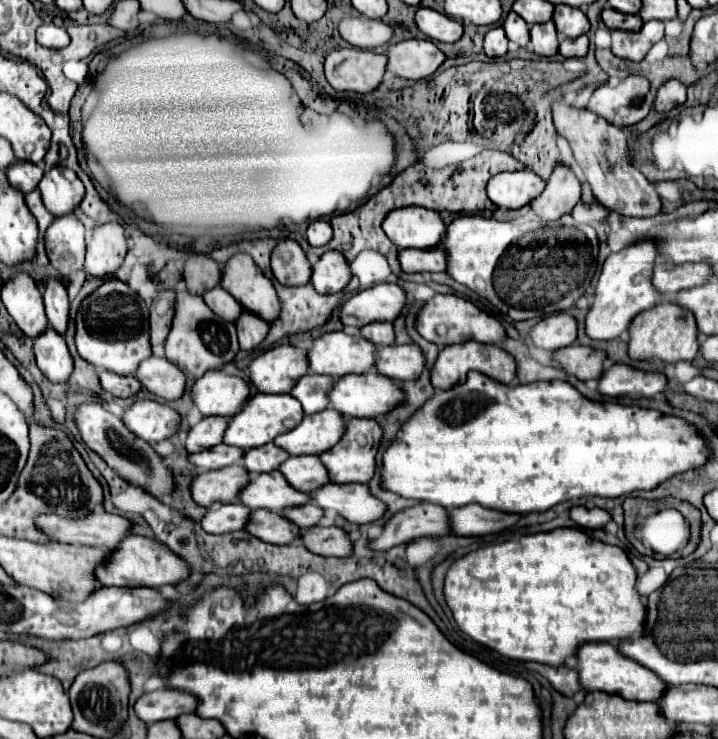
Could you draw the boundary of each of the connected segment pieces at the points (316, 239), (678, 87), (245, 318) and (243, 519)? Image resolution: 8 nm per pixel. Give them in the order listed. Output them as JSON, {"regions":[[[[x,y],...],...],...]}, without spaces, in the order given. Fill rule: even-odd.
{"regions":[[[[319,219],[319,221],[313,221],[309,227],[307,227],[307,241],[311,247],[321,247],[321,245],[327,245],[329,239],[331,239],[333,231],[331,231],[331,223],[325,221],[325,219]]],[[[673,77],[659,87],[657,99],[655,99],[655,109],[669,111],[673,107],[679,107],[685,103],[685,97],[687,97],[687,85]]],[[[247,309],[241,311],[241,317],[237,317],[235,325],[237,325],[237,335],[239,335],[239,345],[241,349],[247,349],[247,351],[257,347],[269,331],[269,323],[249,313]]],[[[233,501],[233,503],[209,507],[205,517],[199,523],[207,533],[221,535],[221,533],[243,529],[247,523],[247,517],[249,517],[249,509],[243,503]]]]}

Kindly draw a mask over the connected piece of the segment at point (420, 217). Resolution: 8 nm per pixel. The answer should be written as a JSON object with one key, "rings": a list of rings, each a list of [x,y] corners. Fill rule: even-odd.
{"rings":[[[401,207],[383,221],[383,231],[399,249],[431,249],[445,235],[445,223],[437,211],[425,207]]]}

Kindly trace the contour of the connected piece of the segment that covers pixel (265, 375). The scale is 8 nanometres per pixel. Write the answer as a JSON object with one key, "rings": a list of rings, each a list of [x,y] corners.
{"rings":[[[293,345],[273,347],[249,363],[249,379],[259,393],[289,393],[305,373],[305,351]]]}

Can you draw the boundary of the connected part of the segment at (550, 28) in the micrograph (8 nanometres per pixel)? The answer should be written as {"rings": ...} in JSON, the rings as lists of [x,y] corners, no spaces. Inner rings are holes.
{"rings":[[[553,21],[541,23],[541,25],[533,25],[529,35],[531,35],[531,49],[537,55],[543,55],[543,57],[557,55],[559,41],[557,41],[557,31],[555,31]]]}

